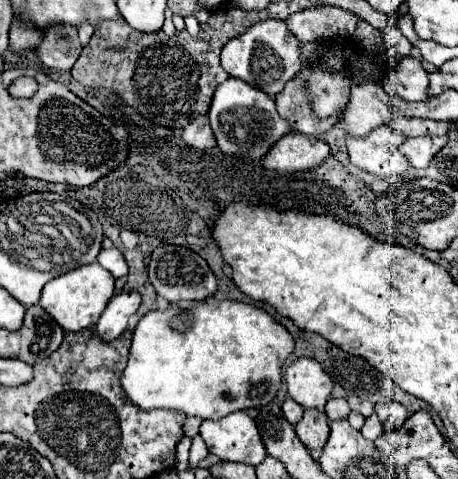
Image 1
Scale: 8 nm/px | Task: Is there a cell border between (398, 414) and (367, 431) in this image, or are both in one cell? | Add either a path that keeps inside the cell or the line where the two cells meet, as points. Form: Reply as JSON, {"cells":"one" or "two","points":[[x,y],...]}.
{"cells":"two","points":[[374,411],[379,415],[379,418],[381,419],[381,422],[384,426],[384,431]]}

